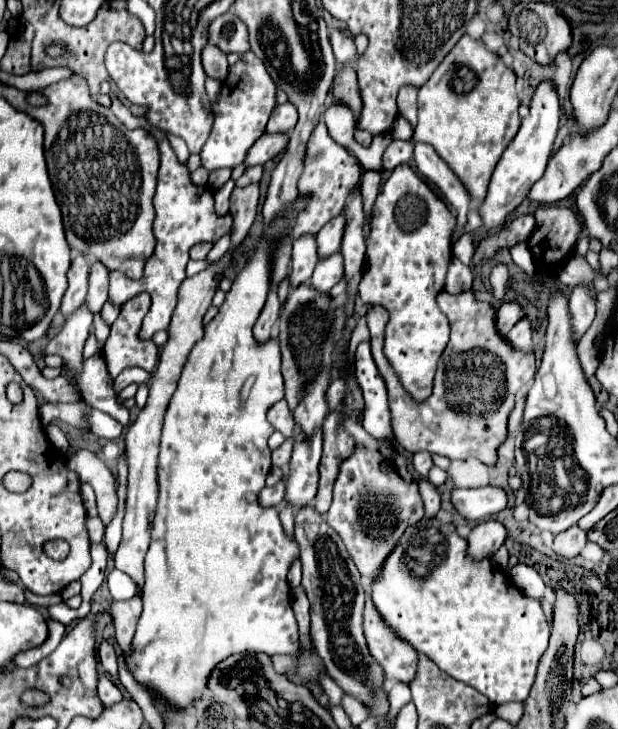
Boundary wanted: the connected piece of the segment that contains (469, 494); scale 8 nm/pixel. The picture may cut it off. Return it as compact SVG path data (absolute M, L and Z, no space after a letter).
M479 487L479 489L453 489L451 501L459 515L469 521L487 519L507 507L507 493L501 487Z

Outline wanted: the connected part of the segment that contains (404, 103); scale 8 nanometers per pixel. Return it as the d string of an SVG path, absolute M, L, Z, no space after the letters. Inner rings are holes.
M413 85L401 87L397 95L397 107L399 107L399 113L411 123L411 127L415 127L418 122L417 87Z

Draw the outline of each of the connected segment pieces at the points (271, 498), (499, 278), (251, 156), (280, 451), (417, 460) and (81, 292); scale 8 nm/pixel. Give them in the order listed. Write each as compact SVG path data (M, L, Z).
M281 479L275 487L265 487L259 493L259 503L263 507L275 507L283 501L283 497L285 497L285 479Z
M497 263L491 267L491 287L493 287L493 305L497 307L499 301L505 297L505 283L507 283L507 277L509 277L509 271L507 271L507 265L505 263Z
M263 133L251 151L247 153L245 165L265 165L269 159L279 155L289 143L289 133Z
M296 437L285 440L280 447L271 452L273 467L287 468L291 459L294 441Z
M427 451L413 455L413 469L415 469L421 477L427 477L427 473L429 473L431 467L433 467L433 459L431 459L431 455L429 455Z
M79 253L71 261L71 269L67 273L69 289L67 289L67 293L63 297L63 303L61 303L61 313L63 315L71 315L85 301L85 297L87 297L87 275L89 275L89 263L87 263L85 255Z

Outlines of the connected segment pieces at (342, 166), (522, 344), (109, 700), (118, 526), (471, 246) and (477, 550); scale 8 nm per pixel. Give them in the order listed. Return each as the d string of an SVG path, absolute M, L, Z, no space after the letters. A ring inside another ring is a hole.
M321 121L309 143L307 143L307 159L305 159L305 169L303 175L299 177L299 193L311 193L311 201L303 213L299 213L299 219L295 223L295 237L303 233L317 233L329 219L339 215L345 207L347 197L351 195L351 189L359 183L361 177L361 165L359 161L339 143L335 143L329 133L325 123Z
M523 317L523 319L507 333L507 341L513 343L515 347L519 347L519 349L525 349L525 353L527 353L534 350L532 333L531 321L529 321L527 317Z
M103 673L99 675L99 697L105 705L113 705L123 699L119 687L111 679L107 679L107 675L103 675Z
M121 455L119 457L119 467L117 467L118 481L118 509L115 517L111 523L106 527L105 531L105 544L108 550L114 556L117 547L122 537L122 521L125 514L125 502L126 502L126 488L127 488L127 455Z
M465 233L455 245L453 245L453 255L463 261L465 265L471 265L471 259L473 259L473 253L475 253L475 243L473 243L473 235Z
M495 519L483 521L477 527L473 527L467 537L469 555L475 559L485 559L503 545L505 537L507 537L507 531L505 531L503 523L499 523Z

